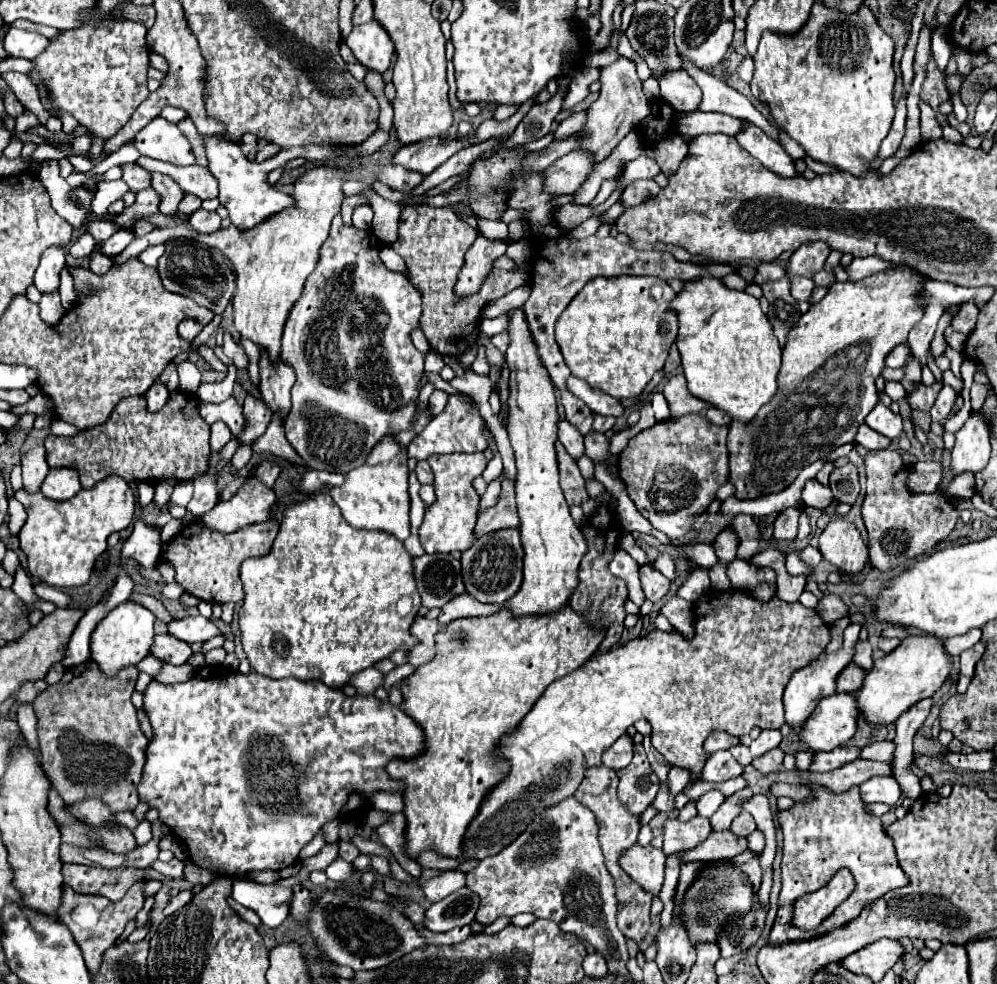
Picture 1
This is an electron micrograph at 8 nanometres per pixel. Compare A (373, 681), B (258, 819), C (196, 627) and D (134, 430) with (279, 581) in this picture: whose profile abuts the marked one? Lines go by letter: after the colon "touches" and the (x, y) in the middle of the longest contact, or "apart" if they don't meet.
A: touches (357, 673)
B: touches (296, 679)
C: apart
D: apart

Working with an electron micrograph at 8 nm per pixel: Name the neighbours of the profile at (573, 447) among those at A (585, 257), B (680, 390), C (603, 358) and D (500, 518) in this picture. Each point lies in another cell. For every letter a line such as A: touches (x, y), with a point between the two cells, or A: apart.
A: touches (578, 430)
B: apart
C: apart
D: apart

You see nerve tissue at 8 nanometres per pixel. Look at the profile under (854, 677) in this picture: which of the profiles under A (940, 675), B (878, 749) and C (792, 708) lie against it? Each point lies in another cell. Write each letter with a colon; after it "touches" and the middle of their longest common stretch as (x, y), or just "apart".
A: touches (862, 684)
B: apart
C: touches (838, 674)

